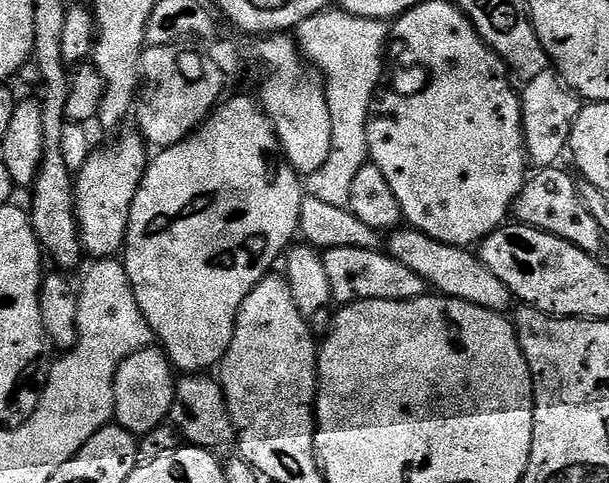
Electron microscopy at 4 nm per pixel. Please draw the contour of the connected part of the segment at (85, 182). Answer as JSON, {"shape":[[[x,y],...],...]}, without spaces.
{"shape":[[[139,131],[128,132],[116,148],[93,150],[86,166],[75,173],[76,221],[80,244],[92,260],[110,260],[121,255],[130,222],[130,206],[140,189],[144,171],[148,169],[150,148]]]}

